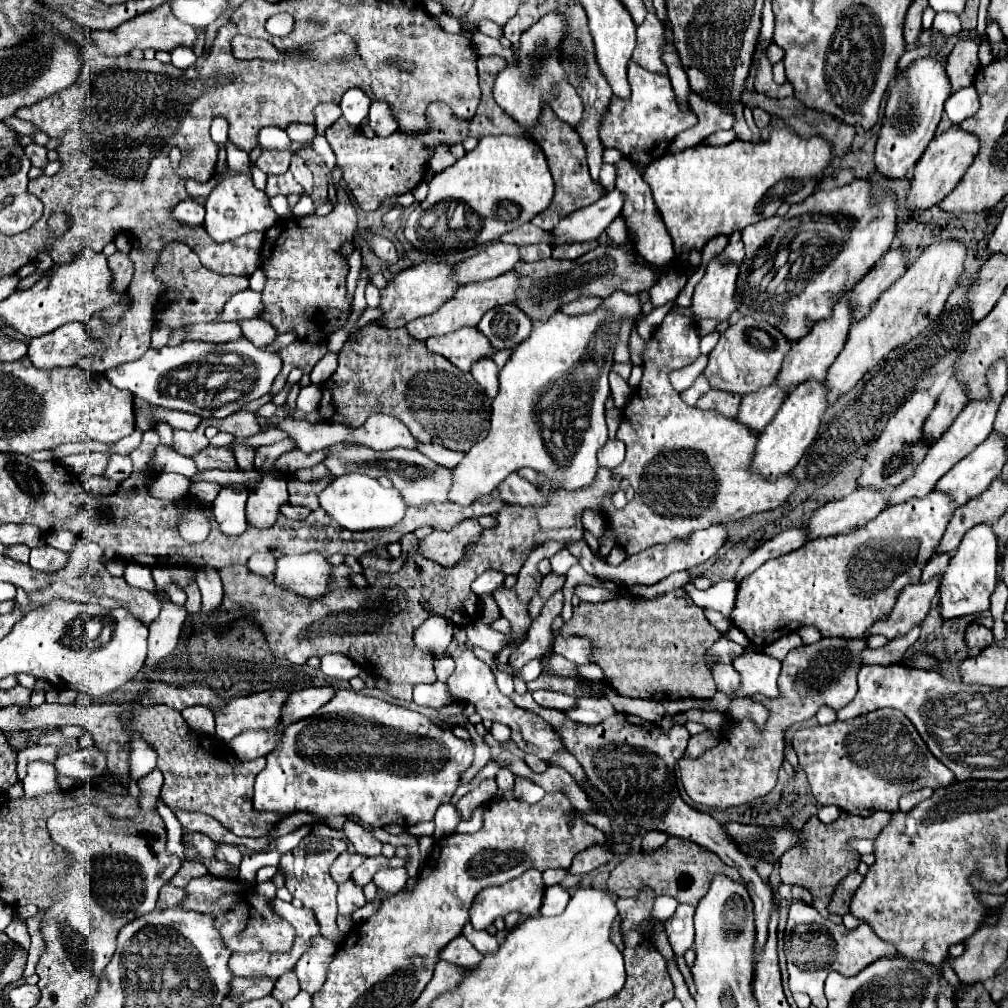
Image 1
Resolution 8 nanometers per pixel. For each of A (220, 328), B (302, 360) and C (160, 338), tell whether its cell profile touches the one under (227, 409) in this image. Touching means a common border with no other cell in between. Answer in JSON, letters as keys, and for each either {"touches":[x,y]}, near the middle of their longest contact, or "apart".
{"A":{"touches":[213,342]},"B":{"touches":[281,363]},"C":{"touches":[158,349]}}

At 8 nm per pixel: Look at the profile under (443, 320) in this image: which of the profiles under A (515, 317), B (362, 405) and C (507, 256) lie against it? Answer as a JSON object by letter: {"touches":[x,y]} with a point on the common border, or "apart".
{"A":{"touches":[491,309]},"B":{"touches":[412,337]},"C":{"touches":[485,279]}}

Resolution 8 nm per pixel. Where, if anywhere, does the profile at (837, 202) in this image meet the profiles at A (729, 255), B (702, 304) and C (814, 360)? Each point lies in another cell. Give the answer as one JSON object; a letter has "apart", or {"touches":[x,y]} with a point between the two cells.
{"A":{"touches":[743,248]},"B":{"touches":[735,290]},"C":{"touches":[821,319]}}

